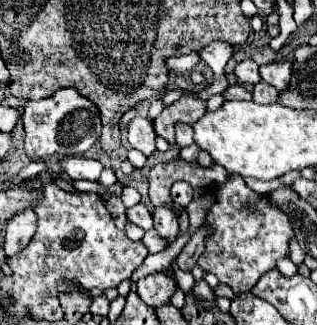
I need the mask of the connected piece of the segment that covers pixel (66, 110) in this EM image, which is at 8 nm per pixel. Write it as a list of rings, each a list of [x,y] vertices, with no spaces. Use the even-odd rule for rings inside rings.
[[[60,88],[48,98],[26,100],[22,110],[22,122],[26,130],[24,148],[30,158],[50,158],[54,154],[82,154],[94,146],[102,130],[96,106],[72,88]]]

